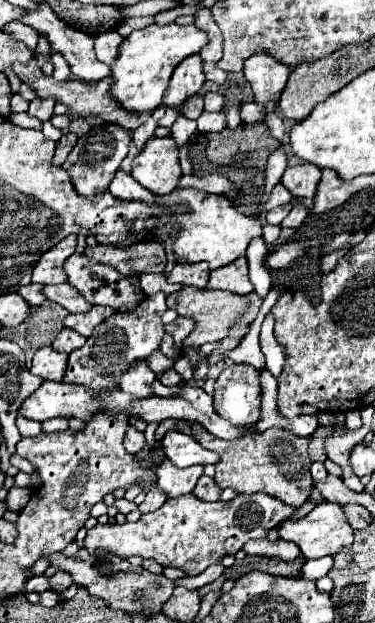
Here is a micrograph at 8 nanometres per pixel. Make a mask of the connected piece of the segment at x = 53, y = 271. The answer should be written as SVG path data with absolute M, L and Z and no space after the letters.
M68 235L66 239L62 239L62 243L46 251L34 267L32 283L42 283L42 285L66 283L66 273L62 265L74 253L74 249L76 249L76 235Z

